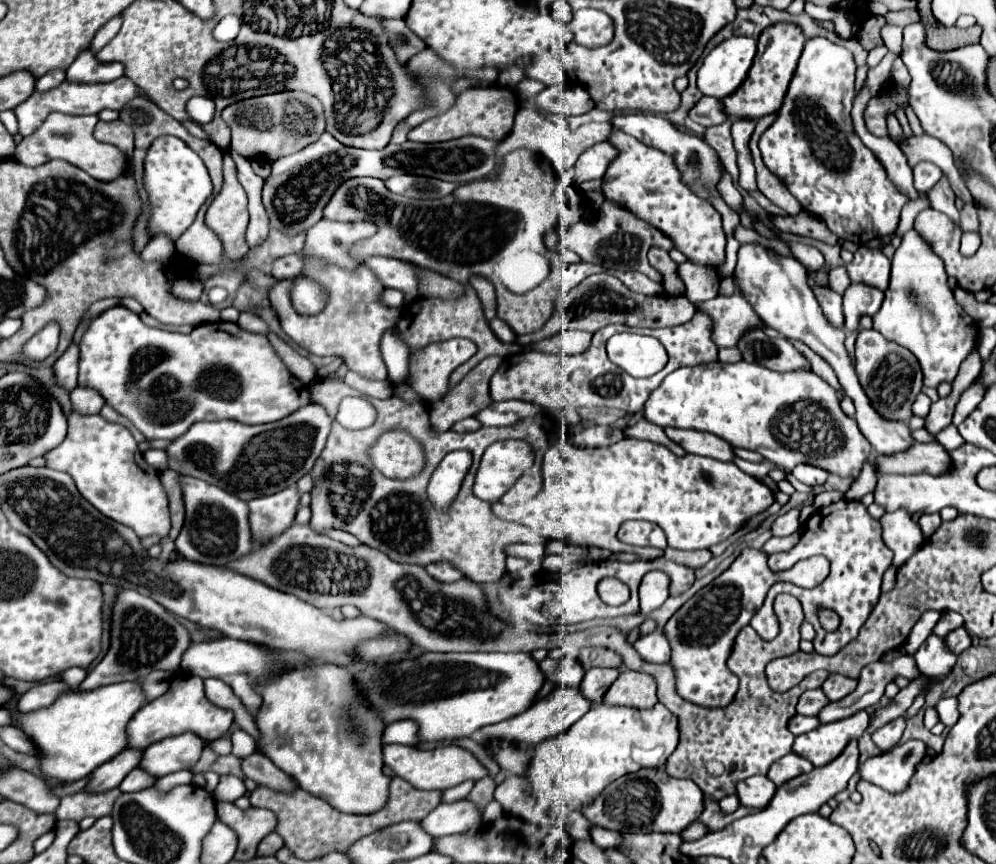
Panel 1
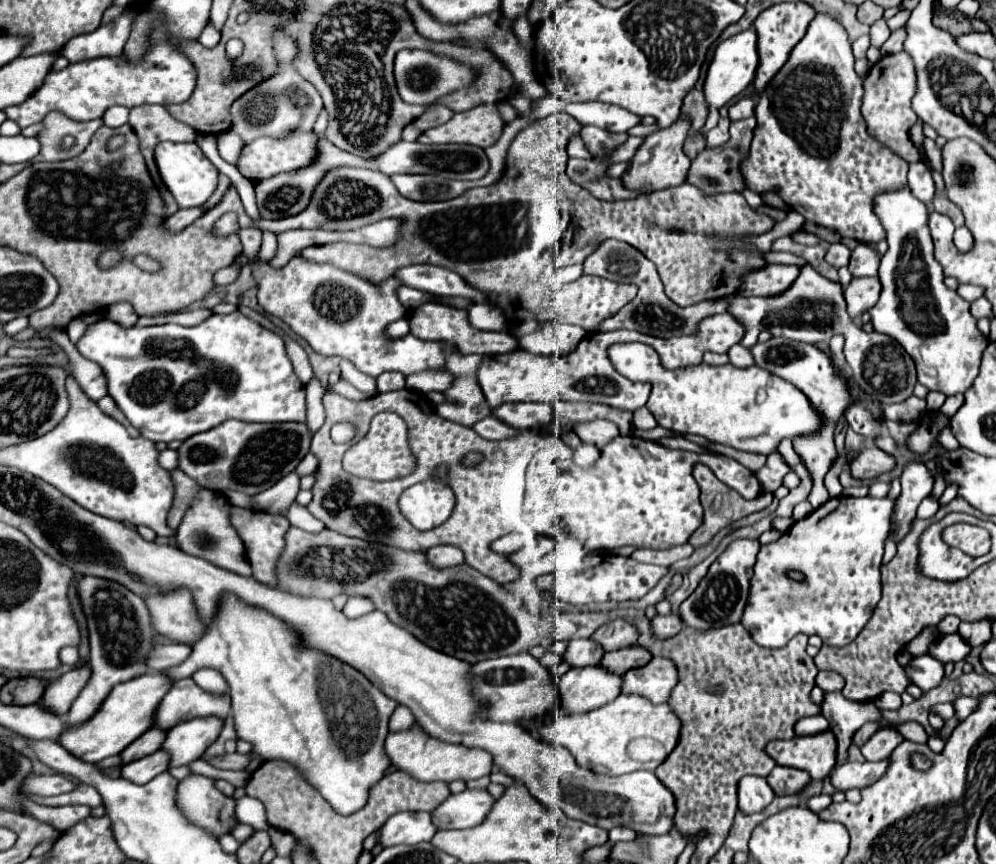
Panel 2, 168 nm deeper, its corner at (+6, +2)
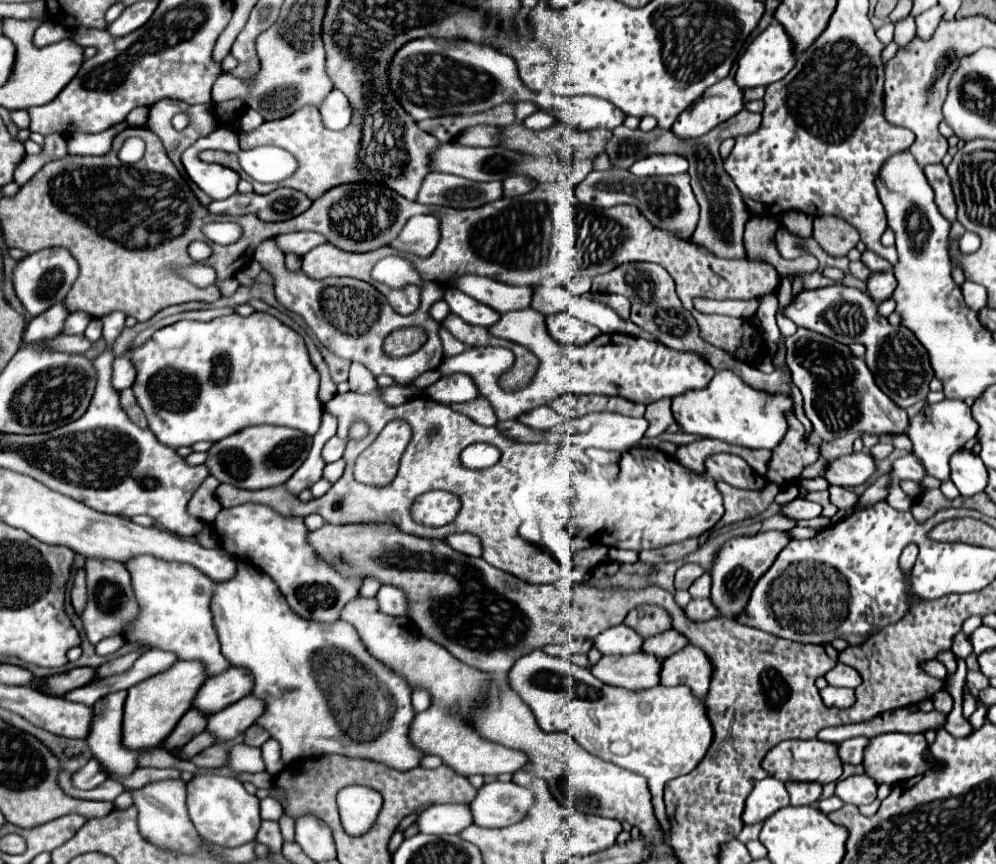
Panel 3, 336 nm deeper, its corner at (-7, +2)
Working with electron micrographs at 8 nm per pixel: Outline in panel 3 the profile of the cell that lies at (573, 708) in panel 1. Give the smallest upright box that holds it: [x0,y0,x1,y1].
[591,651,663,689]

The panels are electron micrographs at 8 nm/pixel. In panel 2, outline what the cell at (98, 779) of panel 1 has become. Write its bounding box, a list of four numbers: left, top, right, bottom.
[120,727,166,765]

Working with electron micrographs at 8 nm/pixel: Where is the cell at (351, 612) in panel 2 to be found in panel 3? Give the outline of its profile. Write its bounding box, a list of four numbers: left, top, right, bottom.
[377,585,409,617]

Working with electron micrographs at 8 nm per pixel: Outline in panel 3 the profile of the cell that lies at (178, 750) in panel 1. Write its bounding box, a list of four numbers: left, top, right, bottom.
[207,693,263,743]

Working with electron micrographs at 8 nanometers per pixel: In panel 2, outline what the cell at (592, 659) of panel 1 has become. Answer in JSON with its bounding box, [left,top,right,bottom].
[590,619,638,651]

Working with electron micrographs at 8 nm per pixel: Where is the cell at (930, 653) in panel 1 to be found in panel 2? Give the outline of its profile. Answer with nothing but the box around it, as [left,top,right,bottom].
[928,633,970,665]

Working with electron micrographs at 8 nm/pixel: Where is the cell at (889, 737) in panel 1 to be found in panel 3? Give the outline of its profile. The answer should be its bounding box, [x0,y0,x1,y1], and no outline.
[863,733,931,785]

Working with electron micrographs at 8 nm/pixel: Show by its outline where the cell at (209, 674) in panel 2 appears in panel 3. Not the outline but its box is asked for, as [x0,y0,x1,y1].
[125,555,229,677]

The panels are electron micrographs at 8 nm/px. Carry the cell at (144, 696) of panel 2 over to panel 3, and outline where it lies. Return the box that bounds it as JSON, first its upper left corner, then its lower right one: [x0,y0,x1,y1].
[123,661,209,751]

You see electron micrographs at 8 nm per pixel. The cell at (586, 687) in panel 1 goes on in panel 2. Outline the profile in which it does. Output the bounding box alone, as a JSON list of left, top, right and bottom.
[598,645,652,675]

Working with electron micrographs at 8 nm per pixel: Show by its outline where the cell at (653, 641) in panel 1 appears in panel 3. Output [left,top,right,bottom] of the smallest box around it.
[685,597,719,621]

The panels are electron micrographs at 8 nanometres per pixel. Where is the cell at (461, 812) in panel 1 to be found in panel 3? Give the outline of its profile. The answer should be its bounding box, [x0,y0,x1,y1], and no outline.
[471,783,535,827]

